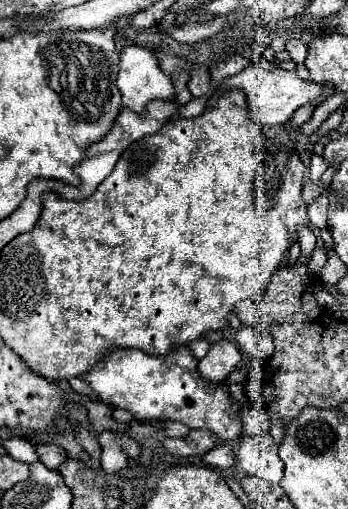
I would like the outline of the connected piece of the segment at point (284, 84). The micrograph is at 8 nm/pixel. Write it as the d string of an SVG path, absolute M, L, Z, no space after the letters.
M250 63L244 71L228 77L228 87L244 91L250 103L250 117L256 119L260 125L286 125L298 107L314 101L322 93L320 85L316 85L314 81L300 79L296 71L286 71L286 69L264 71L258 63Z

